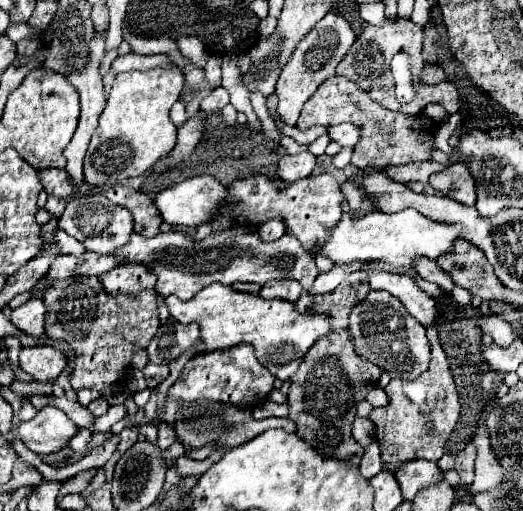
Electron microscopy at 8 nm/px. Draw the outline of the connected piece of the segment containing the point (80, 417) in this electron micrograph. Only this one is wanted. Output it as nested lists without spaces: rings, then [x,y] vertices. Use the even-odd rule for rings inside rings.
[[[53,394],[50,395],[49,404],[54,407],[58,407],[58,409],[62,409],[78,427],[86,427],[86,429],[90,429],[92,433],[94,433],[94,429],[92,429],[92,413],[86,409],[86,407],[82,407],[80,403],[76,403],[76,401],[70,401],[70,399],[66,399],[66,397],[54,397]]]

